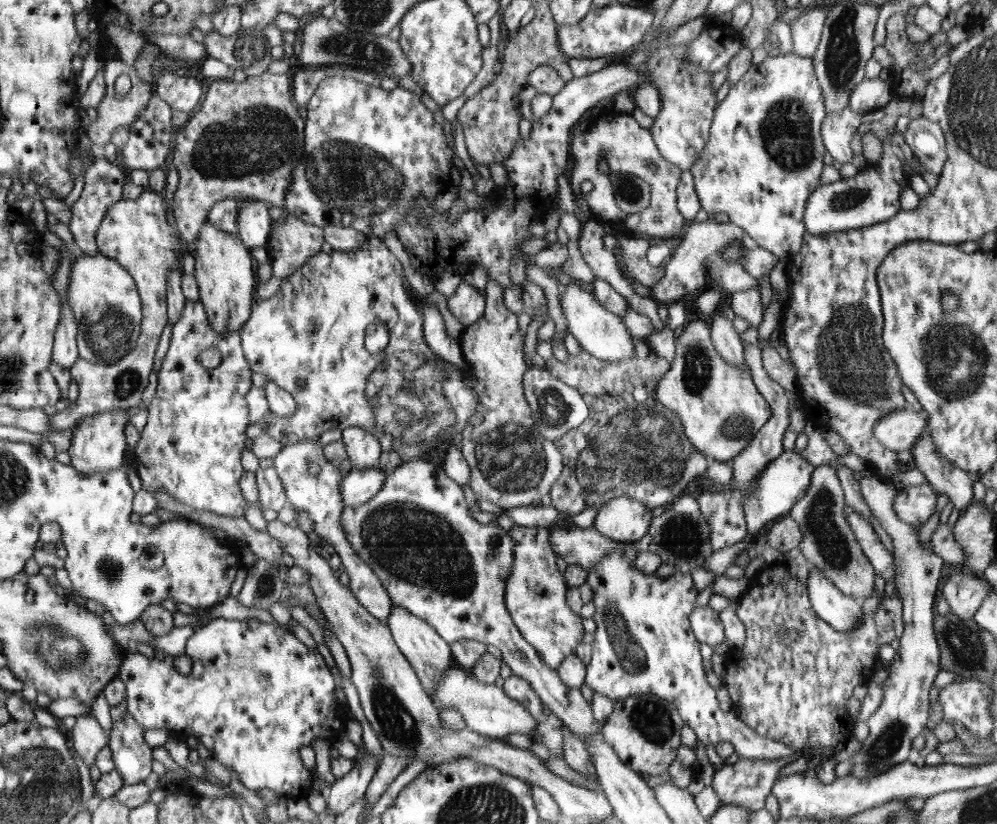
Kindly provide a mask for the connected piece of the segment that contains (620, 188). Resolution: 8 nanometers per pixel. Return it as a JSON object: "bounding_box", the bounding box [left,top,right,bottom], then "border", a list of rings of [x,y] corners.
{"bounding_box":[612,172,651,213],"border":[[[614,172],[612,178],[615,199],[624,212],[635,213],[647,208],[651,199],[651,189],[642,178],[624,172]]]}

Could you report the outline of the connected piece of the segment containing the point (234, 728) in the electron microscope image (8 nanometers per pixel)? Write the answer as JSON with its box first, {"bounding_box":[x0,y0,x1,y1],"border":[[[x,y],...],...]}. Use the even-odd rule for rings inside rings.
{"bounding_box":[120,618,348,799],"border":[[[216,618],[209,623],[203,624],[199,629],[196,629],[190,638],[188,638],[185,653],[194,659],[194,670],[189,676],[183,676],[176,672],[174,667],[174,658],[165,656],[155,656],[153,658],[146,658],[144,654],[136,651],[130,651],[129,656],[123,663],[120,670],[120,680],[126,685],[127,712],[132,715],[132,718],[143,728],[143,730],[150,730],[152,728],[166,728],[170,734],[186,739],[189,736],[194,736],[204,744],[209,750],[211,757],[216,759],[220,764],[223,764],[228,770],[234,770],[238,774],[238,780],[248,790],[274,790],[279,796],[287,796],[292,798],[307,799],[311,792],[313,778],[310,778],[310,772],[302,763],[300,759],[300,748],[302,746],[311,746],[316,738],[328,739],[332,734],[332,726],[334,732],[342,733],[348,723],[348,718],[345,717],[347,712],[340,712],[340,704],[336,702],[334,696],[334,678],[328,670],[328,664],[324,662],[324,658],[310,650],[304,642],[300,642],[294,633],[290,634],[288,629],[276,628],[272,624],[262,623],[256,619],[251,621],[239,621],[234,619]]]}

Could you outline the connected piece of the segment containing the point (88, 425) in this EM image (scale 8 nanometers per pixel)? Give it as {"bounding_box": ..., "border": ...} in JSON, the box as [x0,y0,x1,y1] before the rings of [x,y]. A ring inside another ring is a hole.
{"bounding_box":[68,408,128,474],"border":[[[118,408],[108,412],[98,412],[84,417],[80,425],[74,427],[68,454],[71,454],[71,465],[80,474],[96,474],[116,470],[125,461],[126,436],[124,428],[128,424],[128,408]]]}

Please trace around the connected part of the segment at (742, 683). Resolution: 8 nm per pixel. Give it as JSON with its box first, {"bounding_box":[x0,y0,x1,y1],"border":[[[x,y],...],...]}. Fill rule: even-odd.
{"bounding_box":[722,560,903,757],"border":[[[781,560],[781,561],[780,561],[780,562],[778,562],[778,563],[777,563],[777,564],[768,564],[768,565],[767,565],[767,566],[766,566],[766,568],[765,568],[765,569],[764,569],[764,570],[763,570],[763,571],[762,571],[762,572],[761,572],[761,573],[760,573],[760,574],[759,574],[759,575],[758,575],[758,576],[756,576],[756,577],[755,577],[755,578],[754,578],[754,579],[750,579],[750,580],[748,580],[748,581],[747,581],[747,591],[746,591],[746,594],[744,594],[744,596],[743,596],[743,597],[742,597],[742,598],[741,598],[741,599],[739,599],[739,600],[738,600],[738,602],[737,602],[737,603],[736,603],[736,612],[737,612],[737,615],[738,615],[738,616],[739,616],[739,617],[740,617],[740,620],[741,620],[741,621],[742,621],[742,622],[743,622],[743,623],[744,623],[744,626],[745,626],[745,627],[746,627],[746,630],[747,630],[747,631],[746,631],[746,638],[745,638],[745,643],[744,643],[744,644],[743,644],[743,645],[742,645],[742,646],[741,646],[741,647],[740,647],[740,648],[738,648],[738,647],[737,647],[737,646],[736,646],[736,644],[734,644],[734,645],[731,645],[731,646],[730,646],[730,645],[729,645],[729,646],[728,646],[728,648],[729,648],[729,649],[728,649],[728,651],[727,651],[727,652],[726,652],[726,654],[725,654],[725,656],[726,656],[726,664],[724,664],[724,668],[725,668],[725,669],[726,669],[726,675],[725,675],[725,676],[724,676],[724,677],[723,677],[723,679],[722,679],[722,683],[723,683],[723,685],[725,685],[725,686],[726,686],[726,690],[728,690],[728,692],[729,692],[729,694],[730,694],[730,698],[731,698],[731,699],[732,699],[732,702],[733,702],[733,706],[734,706],[734,710],[735,710],[735,713],[736,713],[736,715],[737,715],[737,716],[738,716],[738,718],[739,718],[739,719],[740,719],[740,720],[743,720],[743,721],[744,721],[744,722],[745,722],[745,724],[746,724],[746,725],[748,725],[748,726],[749,726],[749,728],[750,728],[750,729],[752,729],[752,730],[753,730],[753,731],[754,731],[754,732],[755,732],[755,733],[756,733],[756,734],[758,734],[758,735],[760,735],[760,736],[763,736],[763,737],[766,737],[766,738],[769,738],[769,739],[772,739],[772,740],[775,740],[775,741],[778,741],[778,742],[781,742],[781,743],[782,743],[782,744],[783,744],[783,745],[786,745],[786,746],[789,746],[789,747],[790,747],[790,748],[793,748],[793,749],[794,749],[794,750],[795,750],[795,752],[797,752],[797,753],[798,753],[798,754],[801,754],[801,756],[804,756],[804,757],[807,757],[807,756],[810,756],[810,755],[812,755],[812,754],[823,754],[823,755],[824,755],[824,752],[827,752],[827,750],[829,750],[829,748],[834,748],[834,747],[835,747],[835,746],[838,746],[838,745],[839,745],[839,744],[840,744],[840,743],[841,743],[841,742],[844,742],[844,741],[845,741],[845,740],[847,740],[847,739],[848,739],[848,738],[849,738],[849,737],[850,737],[850,736],[851,736],[851,735],[852,735],[852,730],[853,730],[853,728],[854,728],[854,725],[855,725],[855,723],[856,723],[856,720],[854,720],[854,719],[852,719],[852,717],[850,717],[850,713],[848,713],[848,710],[847,710],[847,709],[846,709],[846,702],[848,702],[848,698],[850,698],[850,696],[852,696],[852,690],[854,690],[854,687],[855,687],[855,686],[858,686],[858,684],[866,684],[866,681],[867,681],[867,680],[868,680],[868,679],[869,679],[869,675],[871,675],[871,673],[872,673],[872,672],[873,672],[873,671],[874,671],[874,670],[875,670],[875,668],[876,668],[876,664],[875,664],[875,663],[876,663],[876,662],[877,662],[877,658],[878,658],[878,654],[879,654],[879,649],[878,649],[878,648],[879,648],[879,646],[880,646],[880,645],[881,645],[881,644],[888,644],[888,643],[890,643],[890,642],[892,642],[892,640],[896,640],[896,639],[898,639],[898,638],[900,638],[900,635],[901,635],[901,634],[902,634],[902,633],[903,633],[903,604],[902,604],[902,602],[901,602],[901,600],[900,600],[900,598],[899,598],[899,595],[898,595],[898,594],[896,594],[896,595],[892,595],[892,596],[890,596],[890,597],[889,597],[889,598],[888,598],[888,597],[886,597],[886,596],[885,596],[885,595],[884,595],[884,596],[882,596],[882,597],[881,597],[881,603],[880,603],[880,606],[879,606],[879,608],[878,608],[878,611],[876,611],[876,613],[874,613],[874,615],[867,615],[867,614],[865,614],[865,613],[863,613],[863,617],[862,617],[862,618],[861,618],[861,622],[859,622],[859,624],[857,624],[857,626],[855,626],[855,629],[854,629],[854,630],[851,630],[851,631],[850,631],[850,632],[839,632],[839,631],[838,631],[838,630],[834,630],[834,629],[833,629],[833,628],[832,628],[832,627],[831,627],[831,626],[830,626],[830,625],[829,625],[829,624],[828,624],[828,623],[827,623],[827,622],[826,622],[826,621],[825,621],[825,620],[824,620],[824,619],[821,619],[821,618],[820,618],[820,617],[819,617],[819,616],[818,616],[818,615],[816,615],[816,617],[814,617],[814,612],[812,612],[812,610],[810,610],[810,608],[811,608],[811,606],[810,606],[810,604],[809,604],[809,598],[808,598],[808,596],[807,596],[807,592],[806,592],[806,591],[805,591],[805,590],[803,590],[803,589],[802,589],[802,584],[801,584],[801,582],[799,582],[799,581],[798,581],[798,578],[794,578],[794,576],[792,576],[792,574],[790,574],[790,572],[789,572],[789,570],[788,570],[788,569],[786,569],[786,567],[785,567],[785,562],[784,562],[784,561],[783,561],[783,560]],[[778,628],[786,628],[786,630],[788,630],[788,636],[789,636],[789,638],[790,638],[790,639],[791,639],[791,640],[792,640],[792,646],[790,646],[790,647],[786,647],[786,646],[783,646],[783,645],[781,645],[781,644],[780,644],[780,643],[778,643],[778,642],[777,642],[777,639],[776,639],[776,632],[777,632],[777,630],[778,630]]]}

